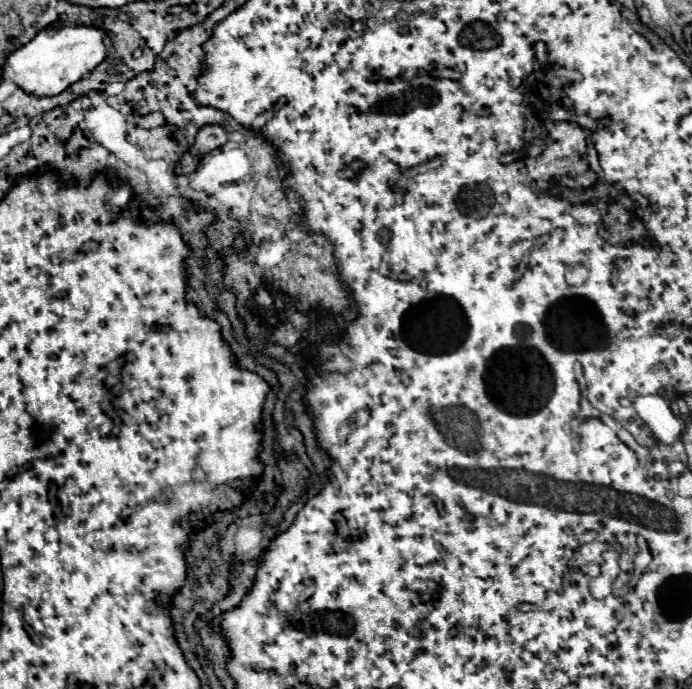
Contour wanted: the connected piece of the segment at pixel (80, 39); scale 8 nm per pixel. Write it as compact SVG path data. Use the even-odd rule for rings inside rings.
M49 26L31 42L11 52L3 64L3 82L13 82L33 96L57 96L73 82L85 78L107 56L107 36L93 26Z

